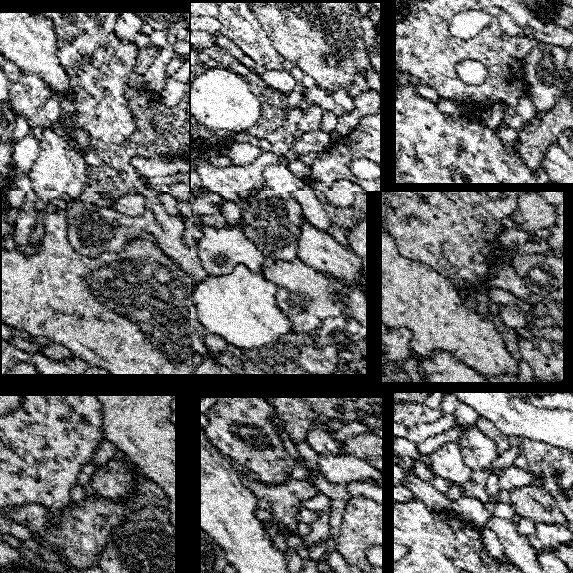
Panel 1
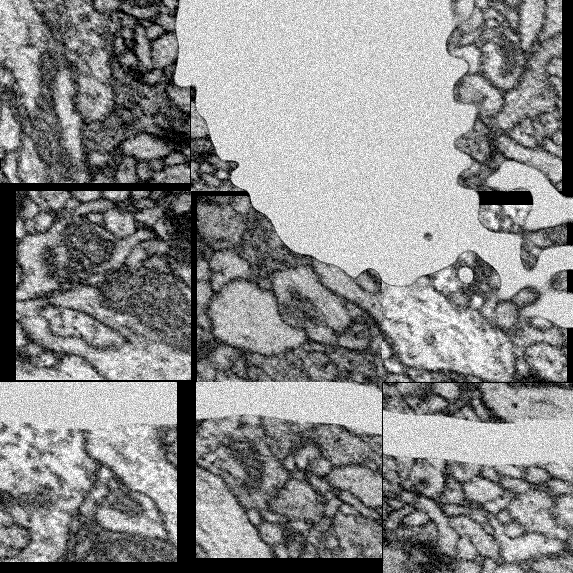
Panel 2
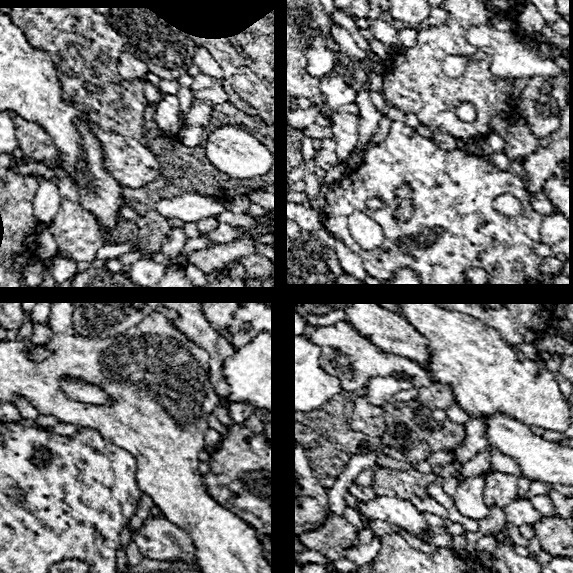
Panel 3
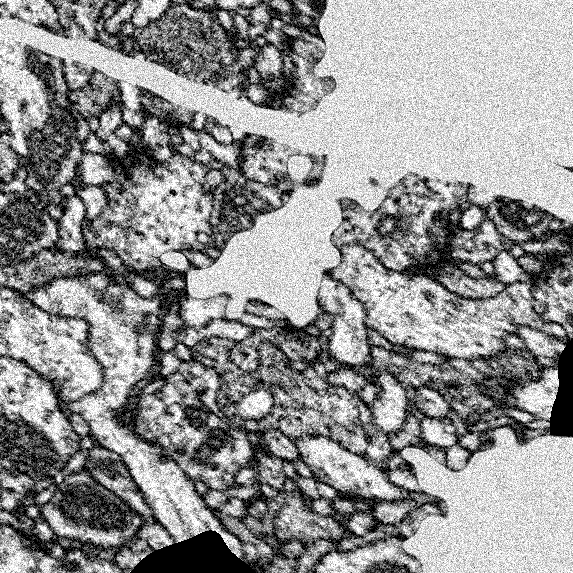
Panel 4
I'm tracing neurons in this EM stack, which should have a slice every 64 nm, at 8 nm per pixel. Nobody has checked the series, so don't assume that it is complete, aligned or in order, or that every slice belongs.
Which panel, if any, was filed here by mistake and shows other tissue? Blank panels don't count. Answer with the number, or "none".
none

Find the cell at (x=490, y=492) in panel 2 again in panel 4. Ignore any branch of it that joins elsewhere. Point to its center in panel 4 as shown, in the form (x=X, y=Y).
(x=438, y=432)

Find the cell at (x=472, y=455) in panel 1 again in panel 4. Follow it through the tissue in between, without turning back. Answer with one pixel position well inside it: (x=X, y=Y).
(x=431, y=403)

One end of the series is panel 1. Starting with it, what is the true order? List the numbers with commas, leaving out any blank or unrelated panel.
1, 3, 2, 4

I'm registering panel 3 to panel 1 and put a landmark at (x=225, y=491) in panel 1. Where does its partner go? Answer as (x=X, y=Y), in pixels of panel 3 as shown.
(x=226, y=534)

